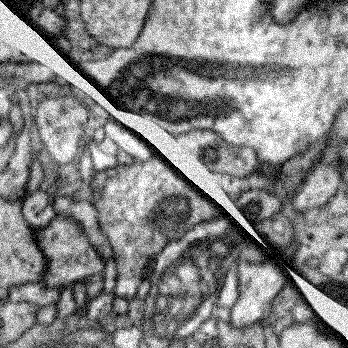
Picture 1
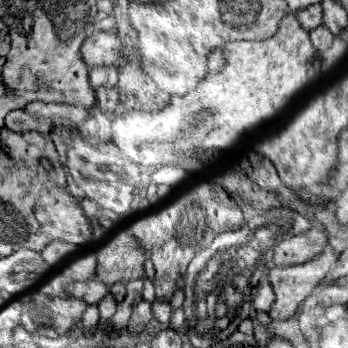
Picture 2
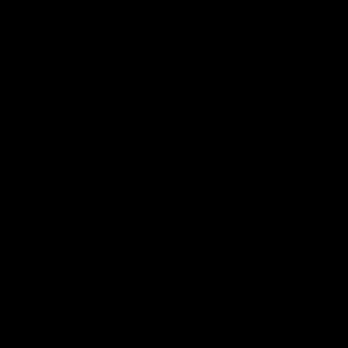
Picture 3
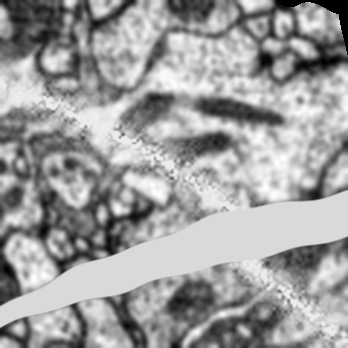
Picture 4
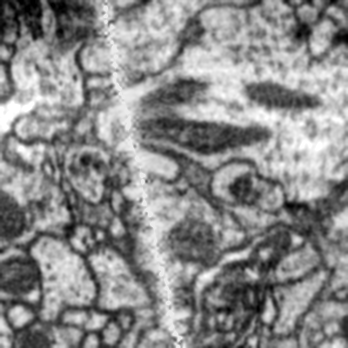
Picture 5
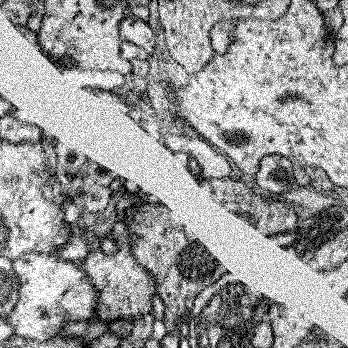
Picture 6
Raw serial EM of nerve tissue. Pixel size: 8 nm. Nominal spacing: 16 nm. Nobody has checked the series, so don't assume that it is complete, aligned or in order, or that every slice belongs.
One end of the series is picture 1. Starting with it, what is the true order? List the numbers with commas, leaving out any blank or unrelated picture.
1, 4, 5, 2, 6

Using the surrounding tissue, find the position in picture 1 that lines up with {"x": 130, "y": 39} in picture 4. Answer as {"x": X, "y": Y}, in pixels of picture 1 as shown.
{"x": 125, "y": 0}

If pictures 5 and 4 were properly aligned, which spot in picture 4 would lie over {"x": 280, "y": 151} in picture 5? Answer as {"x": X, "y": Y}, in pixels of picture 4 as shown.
{"x": 240, "y": 156}

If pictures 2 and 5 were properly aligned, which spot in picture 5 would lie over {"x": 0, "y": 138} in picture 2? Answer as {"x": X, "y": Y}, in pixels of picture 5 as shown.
{"x": 8, "y": 147}

